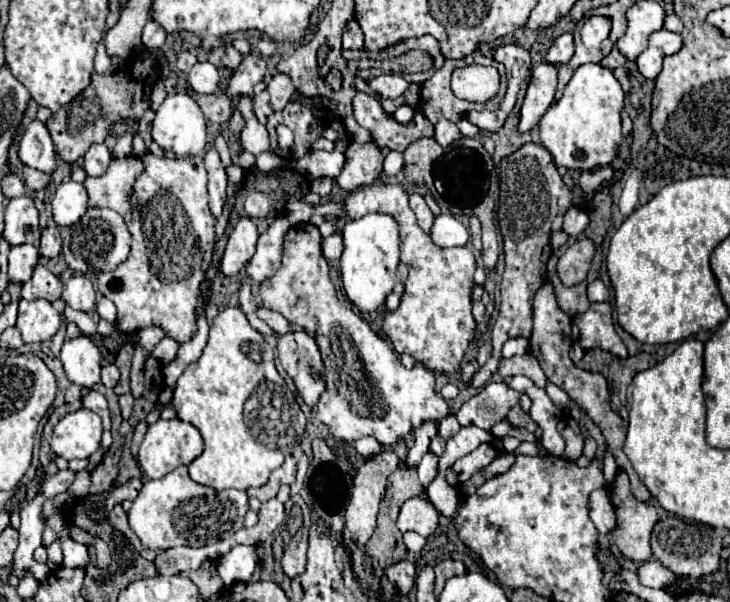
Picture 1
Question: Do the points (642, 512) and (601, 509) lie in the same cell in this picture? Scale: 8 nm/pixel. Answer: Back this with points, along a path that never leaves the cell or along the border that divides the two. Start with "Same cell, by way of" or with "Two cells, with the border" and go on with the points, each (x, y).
Two cells, with the border (607, 488), (611, 495), (611, 504), (614, 504), (615, 507), (615, 516), (617, 517), (618, 524), (618, 527), (613, 530), (611, 535)

